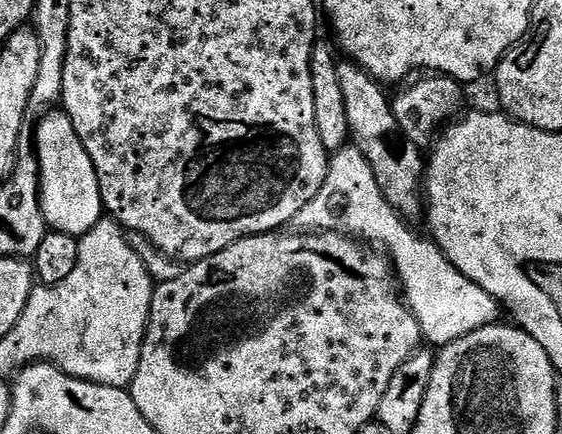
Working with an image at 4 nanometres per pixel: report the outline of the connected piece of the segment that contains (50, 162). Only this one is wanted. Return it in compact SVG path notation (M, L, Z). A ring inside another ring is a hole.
M47 111L37 120L36 127L38 131L33 132L33 137L38 157L40 201L46 226L51 231L69 235L87 235L104 217L100 181L92 165L92 157L88 157L88 149L84 149L76 133L76 125L72 125L65 111Z

